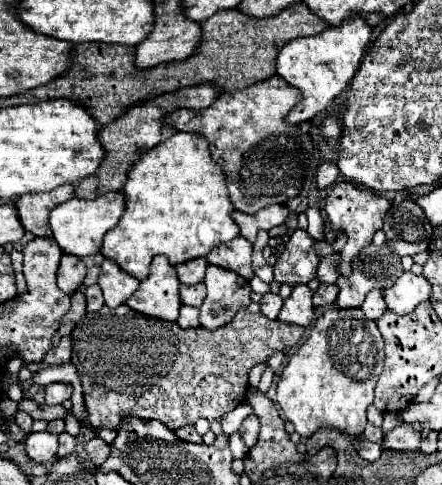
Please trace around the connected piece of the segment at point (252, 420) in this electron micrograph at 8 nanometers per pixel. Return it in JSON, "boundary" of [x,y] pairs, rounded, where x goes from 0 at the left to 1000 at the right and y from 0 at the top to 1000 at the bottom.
{"boundary":[[[563,856],[545,880],[541,880],[541,893],[554,909],[554,918],[568,926],[577,913],[581,913],[581,901],[586,901],[586,864],[577,856]]]}

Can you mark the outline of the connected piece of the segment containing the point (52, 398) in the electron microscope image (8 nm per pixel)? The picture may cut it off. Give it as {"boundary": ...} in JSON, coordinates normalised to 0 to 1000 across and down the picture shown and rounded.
{"boundary":[[[115,790],[102,798],[102,831],[106,835],[138,835],[147,823],[156,823],[165,810],[165,798],[156,790]]]}

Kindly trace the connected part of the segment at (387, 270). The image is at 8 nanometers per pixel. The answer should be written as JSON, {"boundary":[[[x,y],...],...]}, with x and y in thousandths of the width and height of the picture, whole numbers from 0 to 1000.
{"boundary":[[[830,505],[817,513],[817,526],[794,538],[794,563],[762,575],[767,612],[758,625],[767,637],[812,633],[839,596],[880,596],[907,563],[907,530],[898,534],[876,505]]]}

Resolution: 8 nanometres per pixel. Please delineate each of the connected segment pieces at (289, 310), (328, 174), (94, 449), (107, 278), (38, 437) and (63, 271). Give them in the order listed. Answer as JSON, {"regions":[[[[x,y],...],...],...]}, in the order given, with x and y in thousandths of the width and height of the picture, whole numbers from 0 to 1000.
{"regions":[[[[667,588],[654,616],[645,616],[640,637],[631,645],[631,662],[667,666],[681,674],[699,674],[708,662],[708,600],[695,588]]],[[[735,332],[735,336],[726,336],[726,344],[717,353],[717,386],[722,390],[744,386],[744,381],[753,381],[762,373],[762,365],[767,365],[762,340],[753,332]]],[[[215,901],[215,905],[197,909],[192,930],[197,930],[197,938],[201,938],[201,951],[224,963],[224,959],[233,959],[233,955],[242,951],[242,942],[247,942],[247,934],[251,934],[251,922],[247,922],[233,905]]],[[[238,534],[229,546],[229,567],[224,567],[224,592],[233,596],[238,608],[238,629],[260,637],[278,629],[301,600],[310,600],[314,579],[296,567],[287,567],[265,542]]],[[[106,889],[66,893],[57,905],[57,934],[79,955],[115,955],[129,942],[129,897]]],[[[143,526],[138,542],[133,542],[133,559],[129,559],[129,584],[133,596],[143,604],[170,604],[174,596],[188,592],[188,575],[192,575],[192,542],[165,526]]]]}

